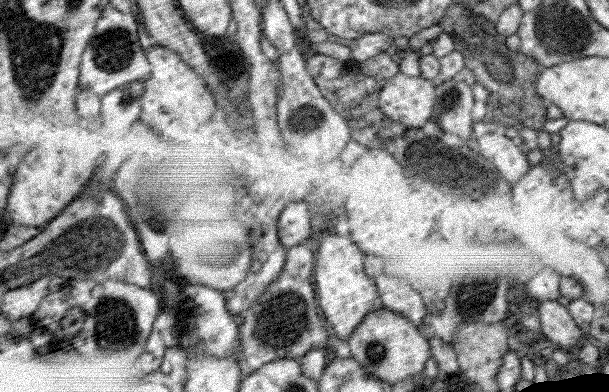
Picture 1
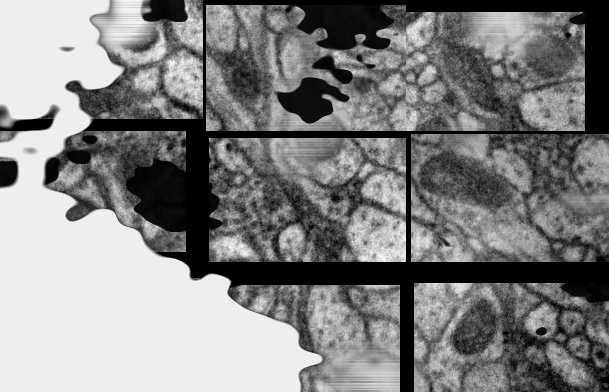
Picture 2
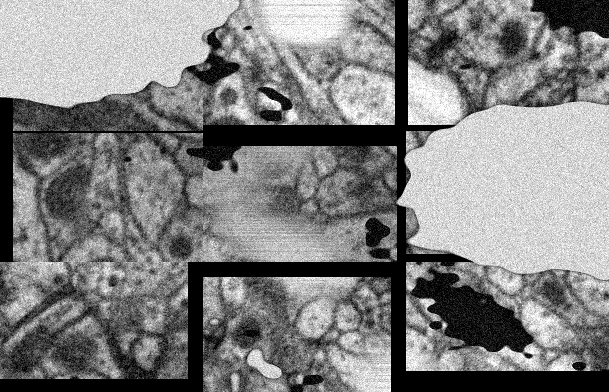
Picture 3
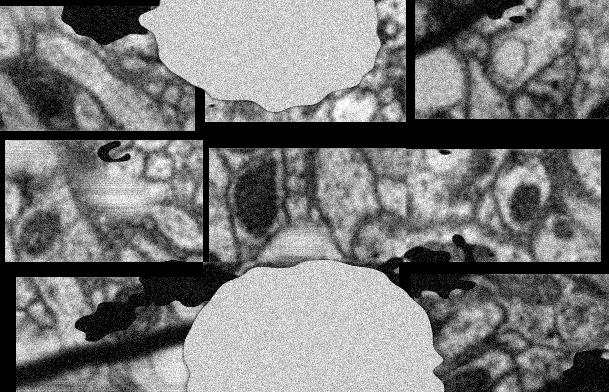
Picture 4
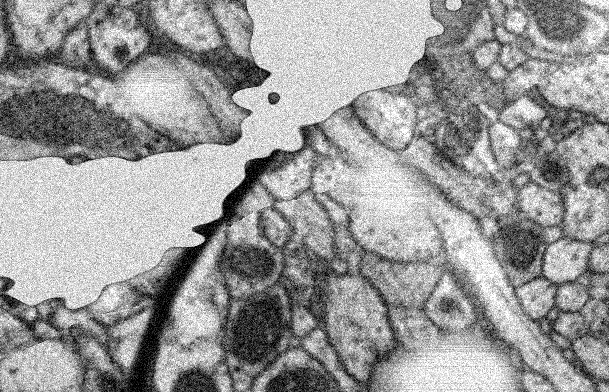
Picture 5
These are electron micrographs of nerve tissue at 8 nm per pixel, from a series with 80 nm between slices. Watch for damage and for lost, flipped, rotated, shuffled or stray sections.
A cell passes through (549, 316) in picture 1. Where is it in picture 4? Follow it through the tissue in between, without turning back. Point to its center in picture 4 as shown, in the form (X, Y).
(180, 229)

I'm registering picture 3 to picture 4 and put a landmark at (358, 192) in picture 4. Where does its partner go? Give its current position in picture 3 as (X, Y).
(169, 198)

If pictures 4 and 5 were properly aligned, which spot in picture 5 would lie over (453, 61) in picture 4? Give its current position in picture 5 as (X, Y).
(74, 355)

